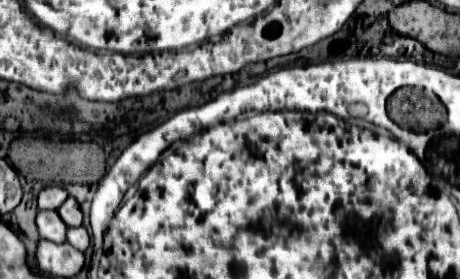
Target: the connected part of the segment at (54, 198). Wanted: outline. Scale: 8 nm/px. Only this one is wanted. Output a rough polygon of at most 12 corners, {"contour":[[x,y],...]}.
{"contour":[[60,186],[38,196],[40,210],[58,210],[68,194]]}

